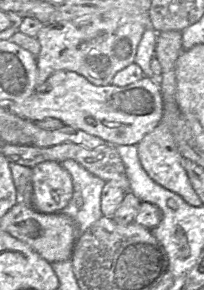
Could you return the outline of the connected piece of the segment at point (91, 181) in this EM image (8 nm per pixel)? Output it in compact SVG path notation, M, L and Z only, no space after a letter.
M72 159L61 162L61 165L71 175L73 195L60 212L73 220L79 236L103 216L101 193L105 181Z

